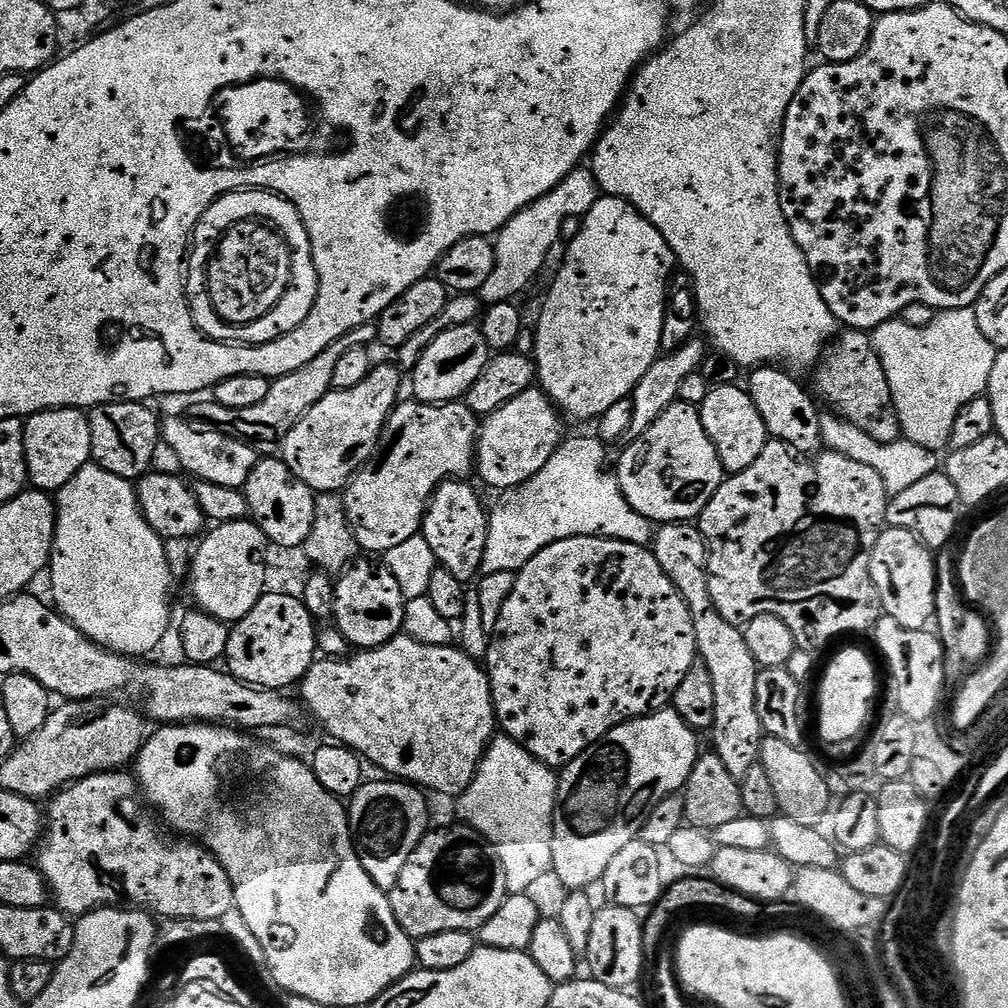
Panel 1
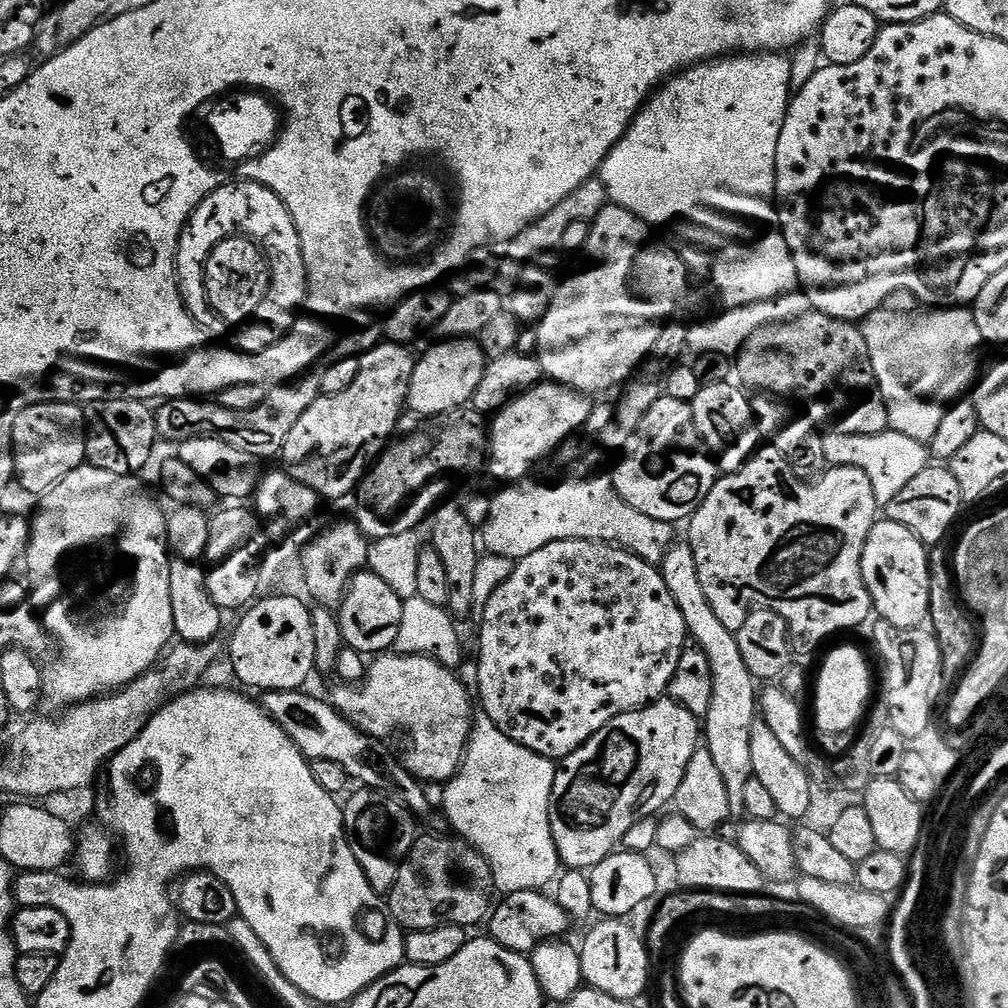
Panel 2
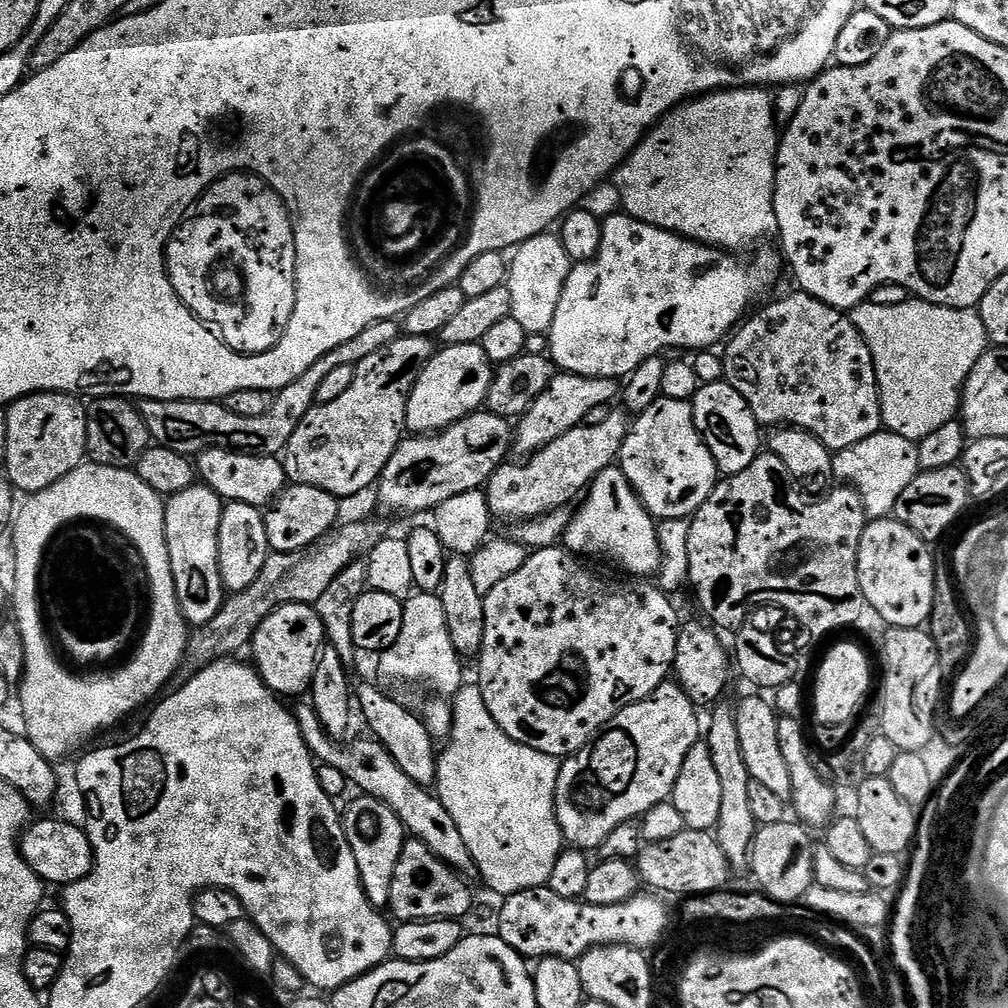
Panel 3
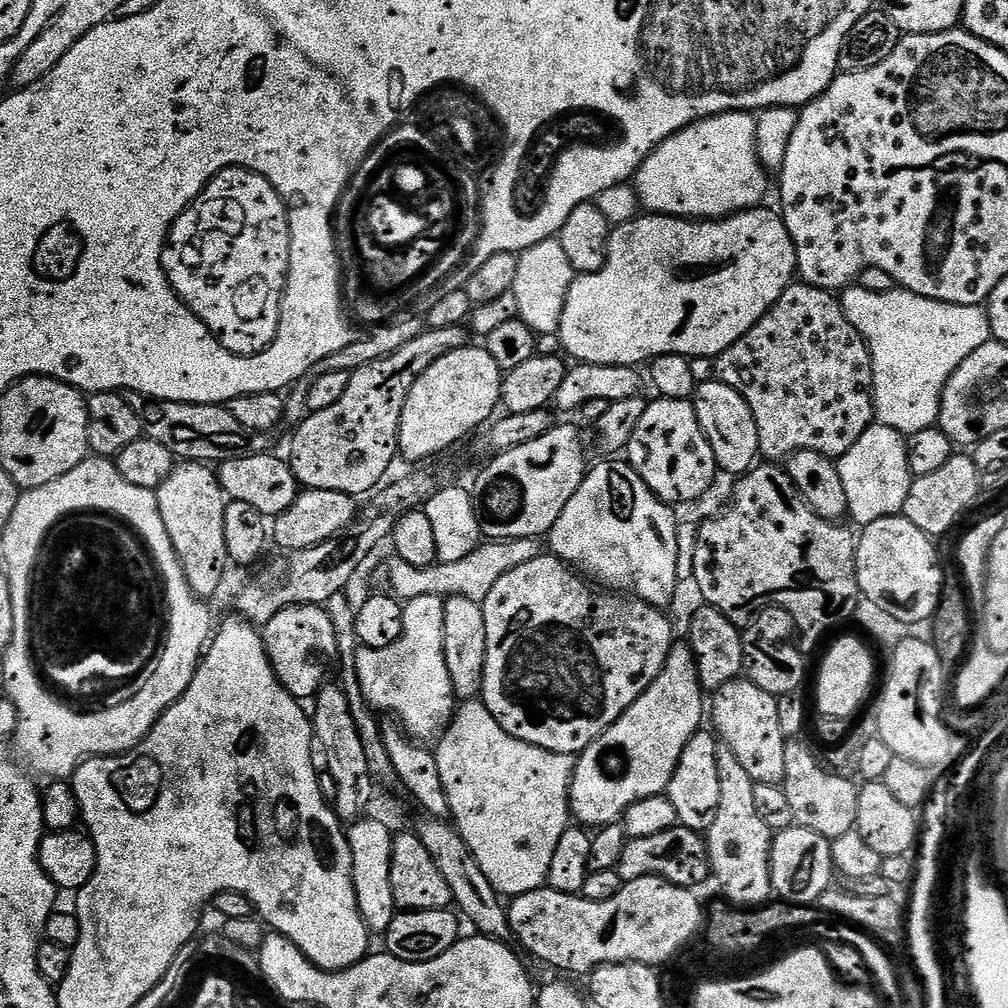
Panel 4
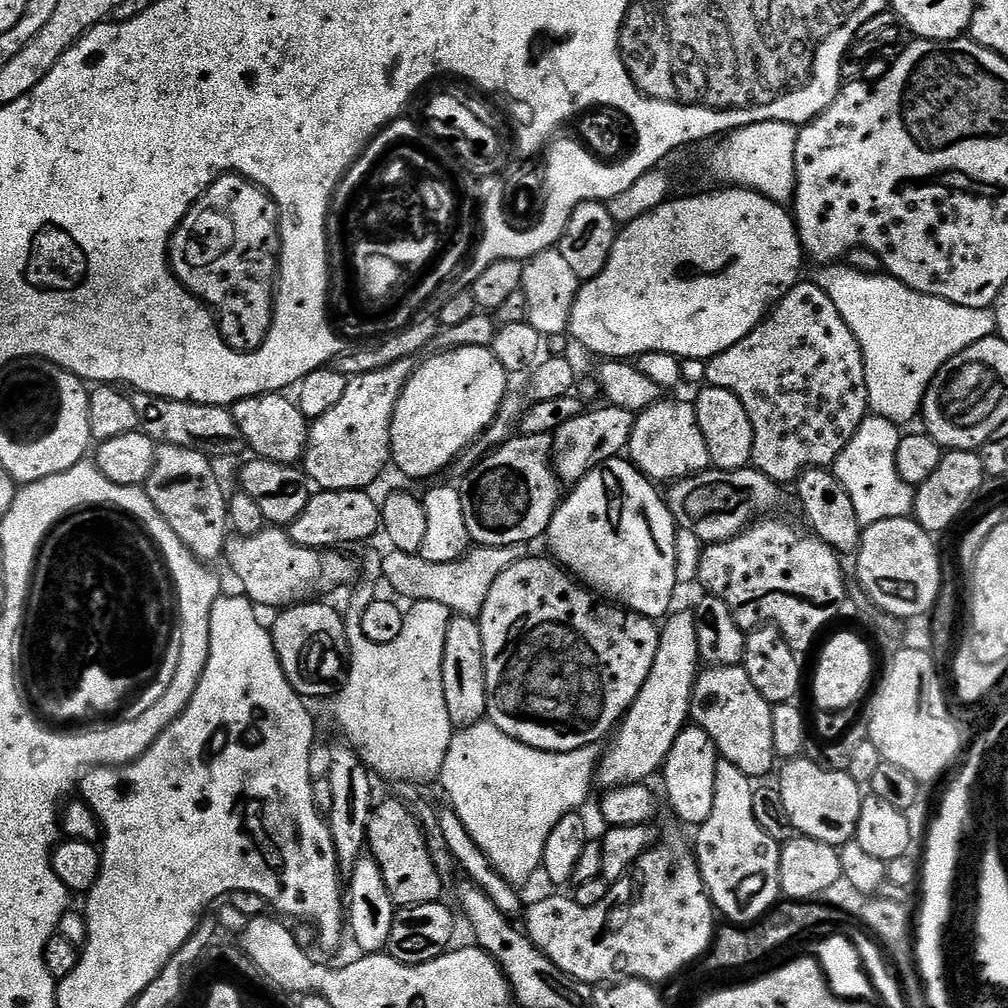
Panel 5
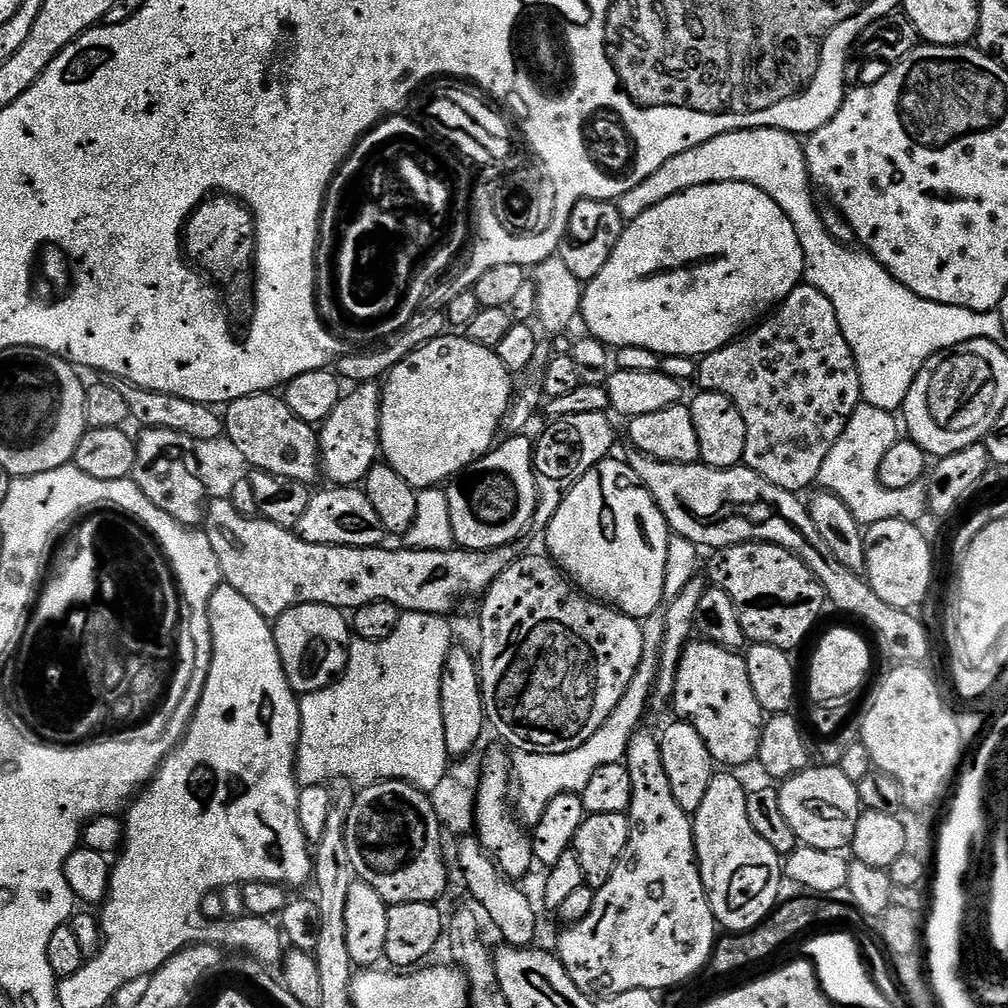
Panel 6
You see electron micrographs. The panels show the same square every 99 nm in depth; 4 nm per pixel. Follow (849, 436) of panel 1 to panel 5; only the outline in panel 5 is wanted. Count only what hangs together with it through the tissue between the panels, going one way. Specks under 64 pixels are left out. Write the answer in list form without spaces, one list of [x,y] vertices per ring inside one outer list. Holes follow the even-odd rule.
[[[869,414],[864,417],[862,426],[846,442],[846,450],[838,454],[834,471],[838,482],[846,486],[850,502],[854,502],[854,511],[858,514],[861,526],[874,522],[886,522],[890,518],[911,517],[916,506],[916,491],[898,474],[896,451],[902,435],[901,429],[886,418]]]

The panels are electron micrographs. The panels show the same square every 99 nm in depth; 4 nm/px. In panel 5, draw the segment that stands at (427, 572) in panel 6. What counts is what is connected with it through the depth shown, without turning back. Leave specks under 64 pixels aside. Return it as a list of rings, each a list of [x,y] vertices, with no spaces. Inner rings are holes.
[[[276,526],[265,527],[264,531],[253,536],[233,535],[224,545],[224,556],[237,582],[244,587],[241,588],[243,595],[261,609],[275,610],[311,601],[320,583],[328,588],[346,587],[356,576],[356,564],[340,552],[343,551],[329,551],[323,560],[317,549],[298,547],[287,531]]]

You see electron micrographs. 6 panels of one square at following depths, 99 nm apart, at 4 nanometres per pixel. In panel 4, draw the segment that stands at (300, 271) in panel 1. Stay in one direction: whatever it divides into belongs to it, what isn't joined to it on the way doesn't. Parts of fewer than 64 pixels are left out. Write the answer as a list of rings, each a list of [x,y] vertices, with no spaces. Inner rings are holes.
[[[224,168],[172,225],[164,245],[164,273],[180,301],[207,326],[226,352],[257,356],[278,334],[291,241],[288,208],[274,186],[248,168]]]

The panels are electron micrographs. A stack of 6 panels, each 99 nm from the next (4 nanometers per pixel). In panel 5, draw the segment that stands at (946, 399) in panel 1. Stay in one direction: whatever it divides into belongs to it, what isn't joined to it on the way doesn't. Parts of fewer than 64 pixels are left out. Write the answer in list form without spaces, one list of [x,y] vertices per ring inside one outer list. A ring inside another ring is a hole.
[[[844,262],[829,264],[819,271],[814,283],[834,302],[842,322],[850,326],[858,346],[862,346],[869,409],[897,426],[921,415],[928,383],[950,358],[996,332],[992,308],[951,304],[907,288],[895,276],[867,276],[856,268],[847,268]]]

